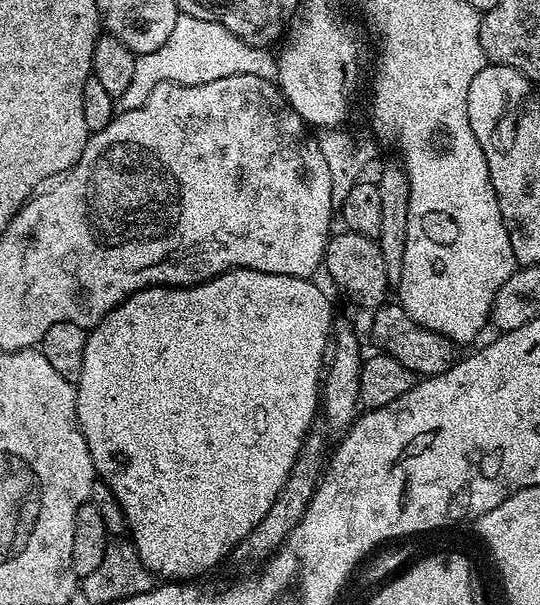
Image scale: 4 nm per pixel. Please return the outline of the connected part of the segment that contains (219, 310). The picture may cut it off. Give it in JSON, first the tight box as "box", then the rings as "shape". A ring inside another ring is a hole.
{"box":[75,268,333,582],"shape":[[[232,268],[203,284],[185,288],[143,288],[128,300],[122,300],[107,317],[88,331],[85,362],[81,362],[81,378],[75,390],[79,429],[87,440],[96,477],[113,490],[127,519],[129,539],[143,565],[156,577],[167,582],[191,582],[199,578],[195,576],[217,567],[226,556],[228,559],[234,553],[239,543],[259,525],[261,518],[269,514],[273,498],[277,498],[281,486],[285,486],[285,478],[289,478],[289,470],[293,470],[293,462],[299,457],[303,440],[312,431],[314,424],[311,423],[315,416],[317,420],[317,409],[321,404],[321,373],[333,336],[331,304],[326,294],[311,283],[315,282],[302,276]]]}

